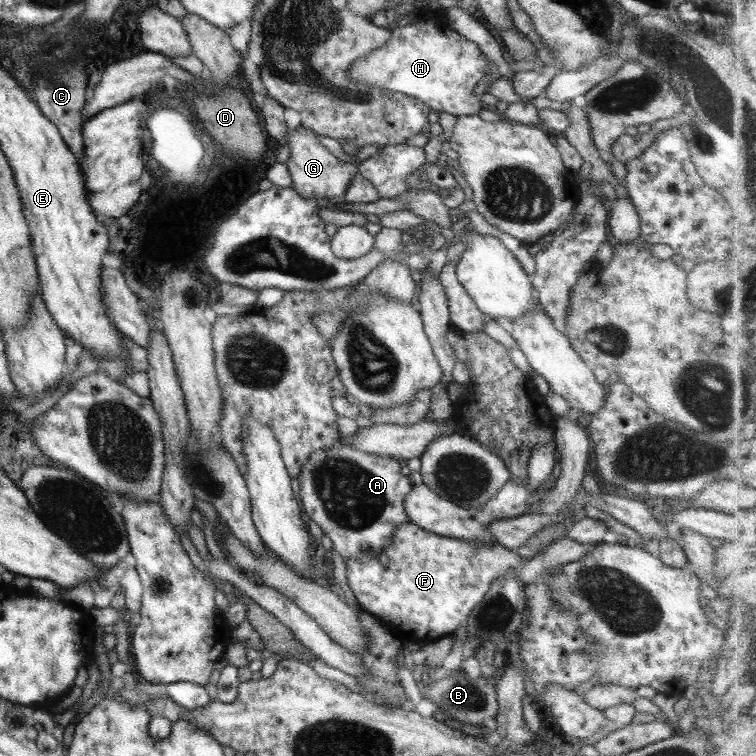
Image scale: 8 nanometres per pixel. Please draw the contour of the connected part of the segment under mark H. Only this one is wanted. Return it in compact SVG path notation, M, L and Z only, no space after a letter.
M427 16L425 20L419 20L414 25L393 29L385 44L373 52L369 52L365 60L353 60L353 64L347 70L347 77L351 81L359 81L365 85L375 84L388 91L412 96L423 101L423 104L441 115L443 113L453 114L456 117L477 115L484 105L479 101L479 96L473 95L473 88L483 78L488 59L473 42L465 40L463 36L449 29L444 23L442 23L443 30L437 30L437 22L439 23L439 20L431 20Z

